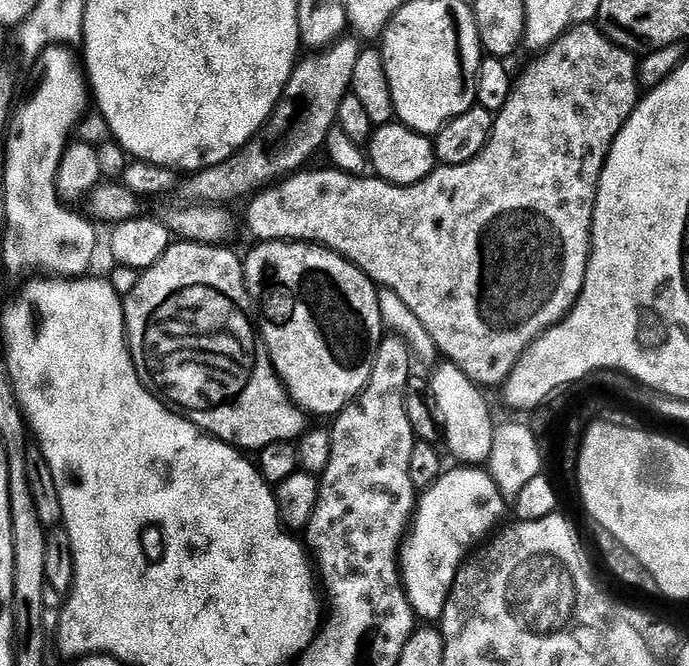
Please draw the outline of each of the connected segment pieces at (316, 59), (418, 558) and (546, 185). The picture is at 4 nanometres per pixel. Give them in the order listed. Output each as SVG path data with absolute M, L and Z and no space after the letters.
M343 40L333 43L327 50L309 55L312 56L309 60L301 59L293 68L278 112L278 120L280 116L280 124L288 133L277 134L277 148L263 148L260 142L253 142L235 152L226 163L203 169L204 196L209 205L223 205L223 200L236 200L256 186L269 185L272 178L297 173L319 148L321 151L327 145L330 130L338 124L338 110L350 95L354 65L362 51L361 45Z
M456 466L453 472L445 471L436 485L419 497L414 525L402 552L402 575L412 608L421 621L439 621L443 617L450 604L457 572L469 553L497 527L495 524L504 507L504 495L480 466Z
M591 23L571 28L537 56L540 56L537 60L529 62L524 76L515 77L506 106L502 106L502 110L495 113L492 121L492 137L476 160L453 168L437 167L427 180L419 180L417 184L407 186L390 184L387 180L379 178L364 180L368 178L363 175L350 176L339 170L327 170L328 172L302 170L291 175L280 189L272 186L261 191L261 196L254 197L252 205L248 208L248 220L252 223L252 230L259 241L311 242L316 246L331 248L340 256L345 256L351 264L361 268L371 278L373 284L398 294L398 298L402 298L402 302L410 306L414 318L418 318L418 322L426 326L426 334L430 334L430 338L436 343L437 353L441 357L445 356L443 358L445 361L461 368L477 386L485 386L484 384L498 386L507 380L512 368L519 362L520 355L532 346L533 340L555 328L579 300L588 269L588 254L592 251L592 219L602 170L606 166L608 155L618 134L624 129L626 122L634 114L636 105L642 99L637 57L627 48L618 46L609 36L604 35L599 27Z

